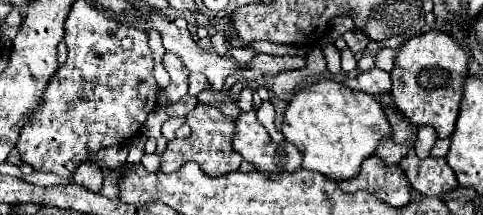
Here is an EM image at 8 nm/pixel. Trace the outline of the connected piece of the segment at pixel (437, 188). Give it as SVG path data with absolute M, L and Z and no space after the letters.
M410 147L408 155L400 161L400 167L404 169L412 187L422 195L440 195L458 187L456 175L448 167L444 157L430 155L426 159L418 159L414 149Z

